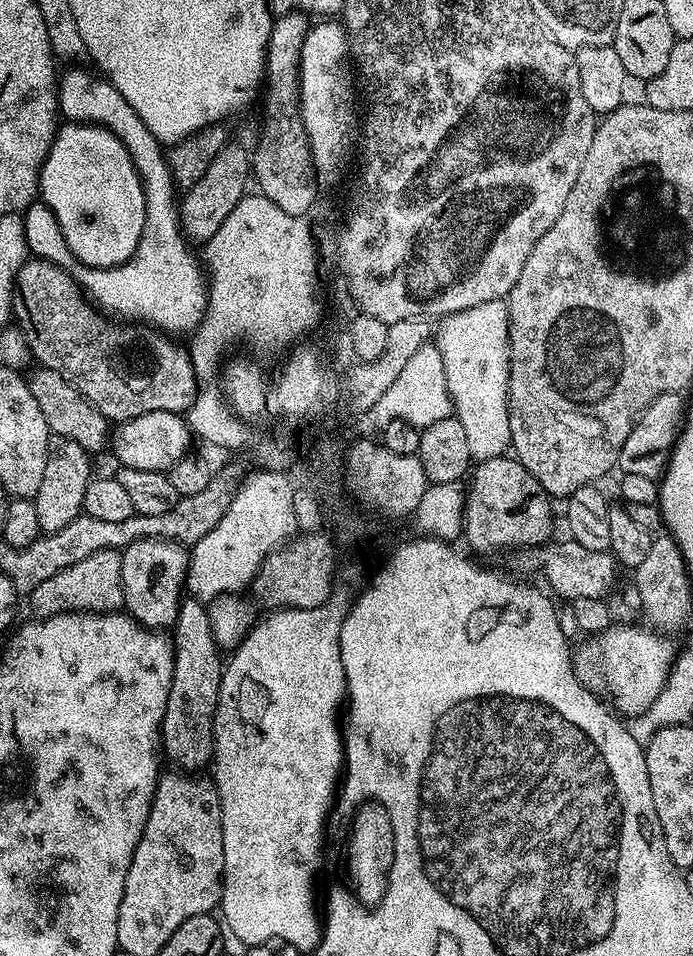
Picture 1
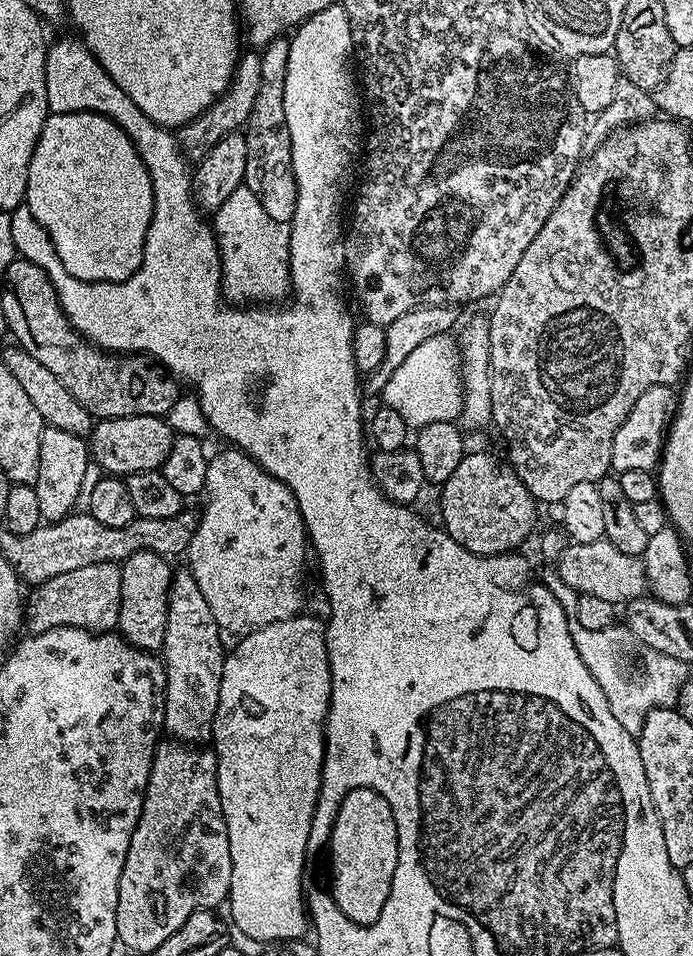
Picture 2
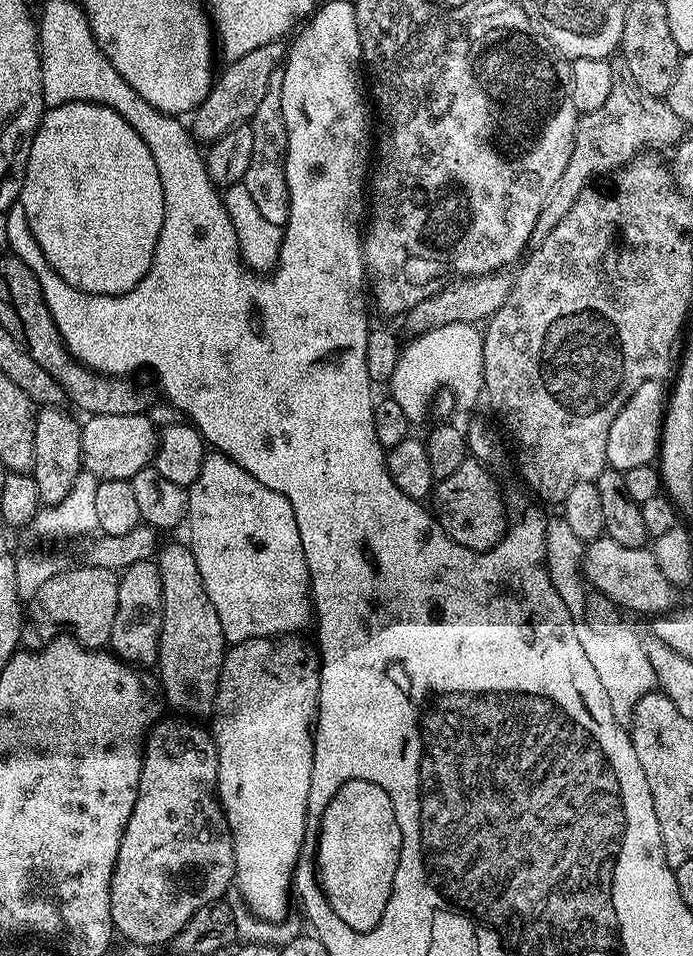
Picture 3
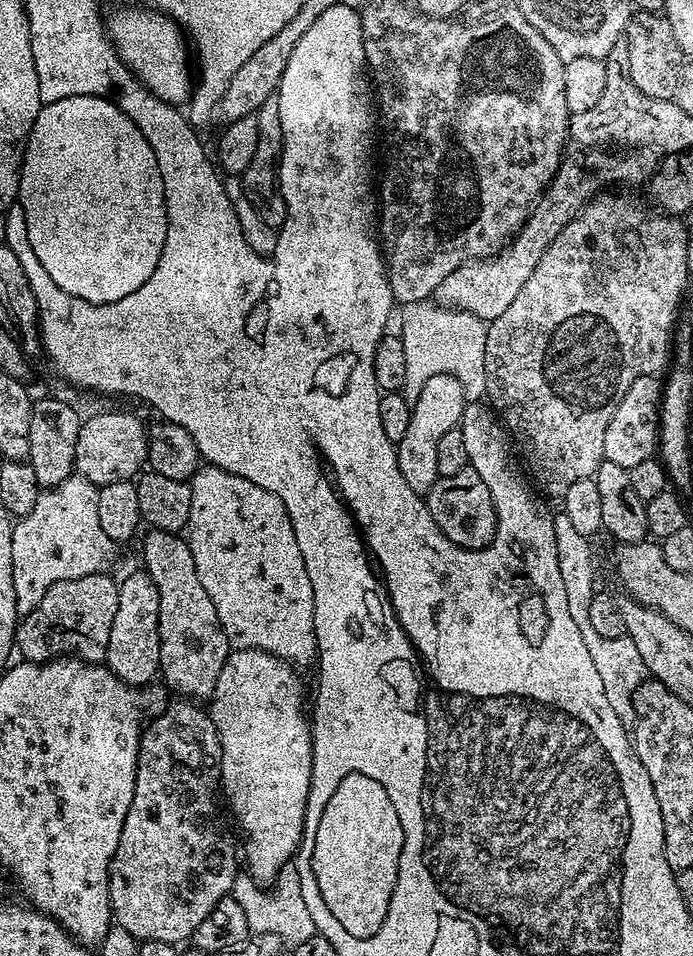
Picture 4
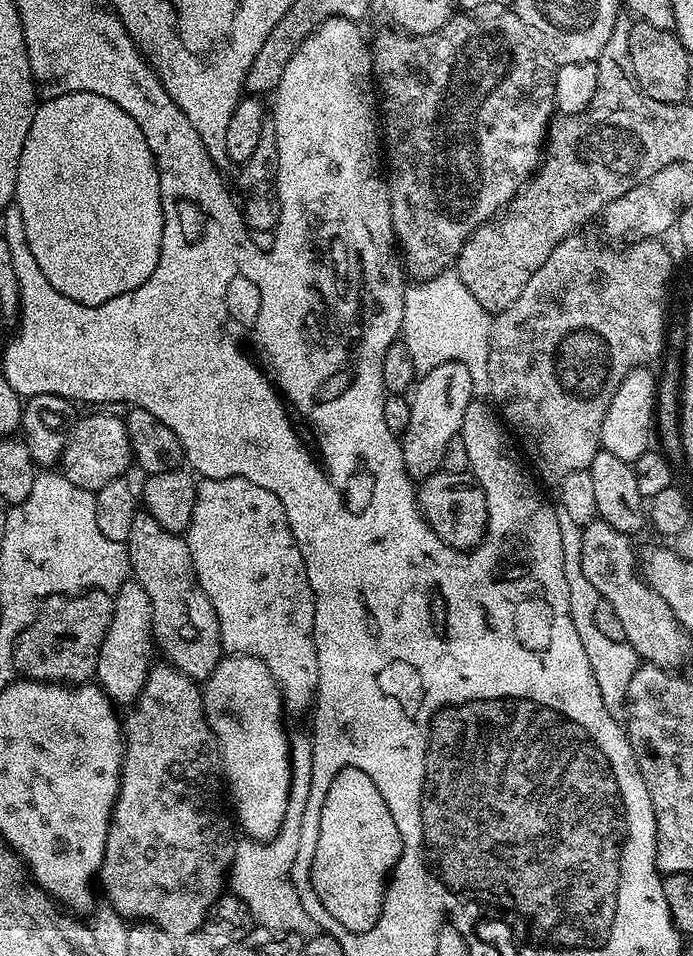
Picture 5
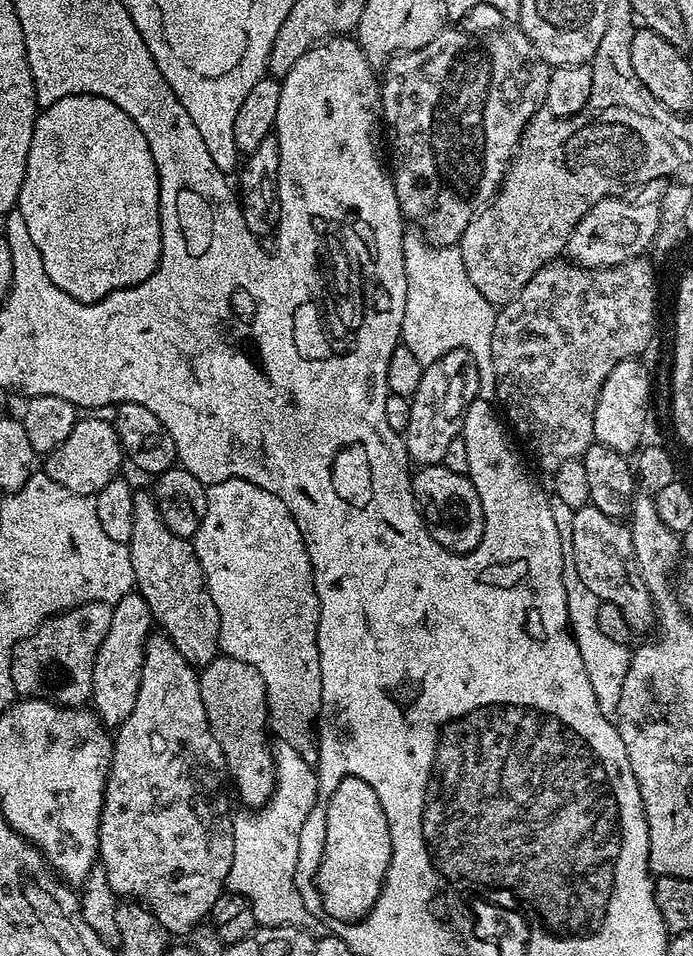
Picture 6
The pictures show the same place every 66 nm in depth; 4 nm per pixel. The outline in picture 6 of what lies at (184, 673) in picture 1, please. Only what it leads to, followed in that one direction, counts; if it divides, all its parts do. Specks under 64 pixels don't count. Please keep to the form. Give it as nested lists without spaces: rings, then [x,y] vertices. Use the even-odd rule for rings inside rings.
[[[137,491],[134,495],[134,534],[127,546],[134,566],[135,591],[146,598],[153,621],[170,638],[178,654],[193,666],[209,664],[221,655],[218,606],[214,606],[214,598],[208,593],[196,549],[189,541],[166,530],[151,491]]]

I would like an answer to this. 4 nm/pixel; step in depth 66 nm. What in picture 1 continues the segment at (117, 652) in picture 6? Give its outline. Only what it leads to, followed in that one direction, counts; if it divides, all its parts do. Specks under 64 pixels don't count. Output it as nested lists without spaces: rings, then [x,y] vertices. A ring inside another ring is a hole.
[[[157,536],[127,544],[120,552],[122,590],[127,615],[150,628],[171,629],[175,625],[180,602],[186,592],[189,555],[189,549],[177,540],[163,540]]]

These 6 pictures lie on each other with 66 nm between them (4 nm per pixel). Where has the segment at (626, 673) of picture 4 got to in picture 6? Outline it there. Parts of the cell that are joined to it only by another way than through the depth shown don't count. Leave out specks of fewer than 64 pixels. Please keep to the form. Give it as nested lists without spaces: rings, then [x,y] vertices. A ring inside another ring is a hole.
[[[551,497],[554,510],[554,522],[558,522],[558,538],[562,538],[562,586],[566,586],[566,610],[568,611],[568,627],[572,637],[576,639],[578,654],[582,654],[582,662],[586,665],[586,674],[590,678],[590,686],[594,686],[594,698],[598,698],[598,710],[606,714],[606,718],[615,721],[618,714],[618,698],[622,698],[622,682],[626,682],[626,670],[630,666],[632,652],[628,644],[619,644],[606,638],[598,627],[598,606],[600,599],[582,582],[578,574],[578,566],[574,562],[574,542],[572,541],[573,508],[566,506],[562,498]]]

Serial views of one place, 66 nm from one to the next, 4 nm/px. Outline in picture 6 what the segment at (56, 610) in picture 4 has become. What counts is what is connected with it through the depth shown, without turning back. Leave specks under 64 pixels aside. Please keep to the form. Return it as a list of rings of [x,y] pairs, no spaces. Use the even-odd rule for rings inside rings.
[[[102,602],[79,604],[56,616],[49,616],[26,638],[22,638],[12,651],[10,674],[21,697],[49,700],[69,708],[85,707],[92,699],[94,662],[106,630],[110,630],[112,605]]]

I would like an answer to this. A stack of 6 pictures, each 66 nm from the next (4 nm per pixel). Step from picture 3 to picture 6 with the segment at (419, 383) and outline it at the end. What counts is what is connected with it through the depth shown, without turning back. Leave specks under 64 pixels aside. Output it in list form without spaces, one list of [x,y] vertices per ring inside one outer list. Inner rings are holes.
[[[408,230],[404,233],[404,261],[406,262],[406,314],[402,318],[400,338],[403,347],[414,353],[414,358],[425,366],[434,363],[442,354],[450,354],[450,350],[464,348],[474,357],[480,375],[481,400],[496,400],[496,375],[492,365],[492,335],[497,309],[482,294],[478,294],[478,286],[470,282],[470,274],[466,274],[466,266],[462,262],[462,254],[456,246],[430,246],[424,239],[423,232]]]

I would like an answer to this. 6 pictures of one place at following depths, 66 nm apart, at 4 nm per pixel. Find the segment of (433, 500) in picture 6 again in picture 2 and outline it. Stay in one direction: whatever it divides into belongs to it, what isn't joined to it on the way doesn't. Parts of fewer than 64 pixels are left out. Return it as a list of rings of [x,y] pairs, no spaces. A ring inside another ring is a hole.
[[[469,451],[462,462],[458,462],[458,470],[454,470],[454,474],[450,474],[448,481],[439,489],[444,531],[450,534],[450,538],[454,538],[454,542],[466,546],[466,550],[479,556],[497,556],[500,552],[519,549],[519,544],[531,534],[536,524],[538,501],[532,497],[530,490],[526,490],[512,465],[500,460],[495,460],[488,452]]]

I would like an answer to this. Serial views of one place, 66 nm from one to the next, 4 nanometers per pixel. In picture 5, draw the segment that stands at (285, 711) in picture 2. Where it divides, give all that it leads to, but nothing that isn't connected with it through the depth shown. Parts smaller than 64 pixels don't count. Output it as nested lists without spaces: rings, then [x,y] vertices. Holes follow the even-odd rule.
[[[235,654],[225,655],[219,662],[218,666],[210,674],[210,678],[203,681],[202,695],[204,698],[204,713],[208,719],[208,724],[212,728],[212,732],[216,736],[216,743],[220,746],[220,758],[222,761],[222,772],[226,777],[226,792],[232,795],[232,804],[236,807],[236,816],[234,812],[234,820],[244,831],[243,835],[250,840],[272,840],[280,832],[282,822],[286,818],[286,810],[288,809],[288,795],[290,794],[290,786],[292,785],[292,753],[290,751],[290,732],[284,729],[284,720],[286,721],[286,713],[284,711],[284,700],[280,697],[280,687],[274,682],[274,678],[270,674],[268,667],[258,658],[253,656],[238,656]]]

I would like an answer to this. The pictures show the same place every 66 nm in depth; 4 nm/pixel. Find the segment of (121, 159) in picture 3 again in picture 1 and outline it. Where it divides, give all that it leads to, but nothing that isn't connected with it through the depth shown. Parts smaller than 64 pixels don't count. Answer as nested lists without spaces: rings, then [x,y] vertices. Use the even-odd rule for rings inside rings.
[[[61,123],[40,167],[38,196],[44,199],[41,200],[43,207],[52,212],[58,235],[64,239],[64,247],[76,256],[79,263],[91,268],[117,268],[134,254],[146,216],[144,184],[124,144],[110,134],[108,128],[99,124]]]

